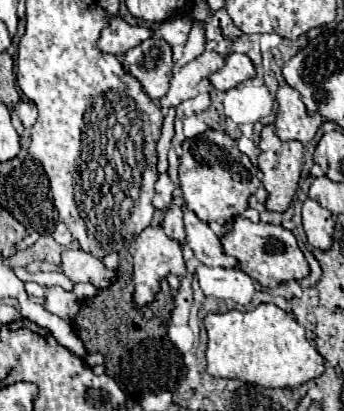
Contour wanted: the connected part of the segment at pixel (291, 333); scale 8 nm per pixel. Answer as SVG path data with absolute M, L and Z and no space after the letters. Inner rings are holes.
M259 304L247 312L209 312L203 324L209 336L207 372L211 376L237 378L265 388L297 388L325 372L323 358L305 338L305 328L275 304Z

